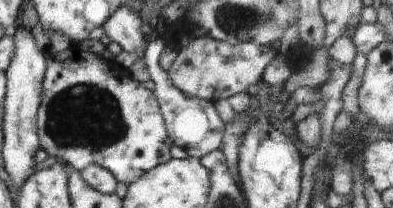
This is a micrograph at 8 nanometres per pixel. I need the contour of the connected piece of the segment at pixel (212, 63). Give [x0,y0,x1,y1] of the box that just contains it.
[167,35,276,102]

